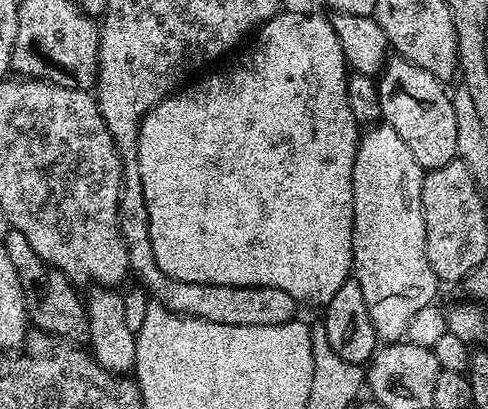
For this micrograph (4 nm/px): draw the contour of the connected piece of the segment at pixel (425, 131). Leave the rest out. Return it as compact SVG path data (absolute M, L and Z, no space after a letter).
M391 57L384 63L377 82L382 122L405 141L424 172L441 169L441 165L449 165L457 158L457 117L453 117L451 95L443 88L444 80L421 69L421 65L413 65L413 61Z

